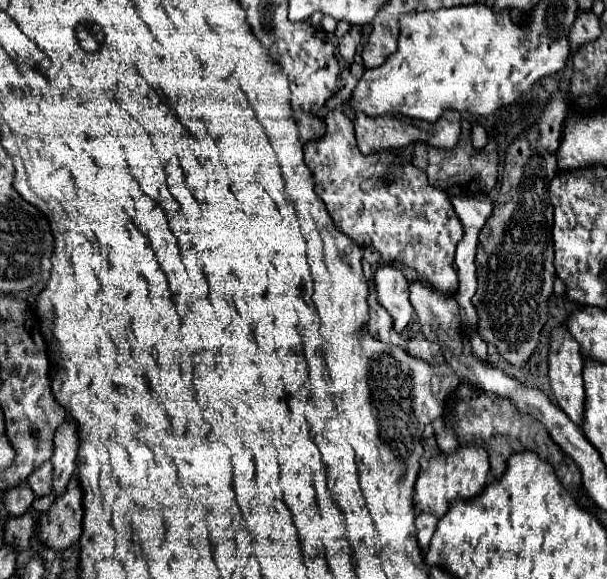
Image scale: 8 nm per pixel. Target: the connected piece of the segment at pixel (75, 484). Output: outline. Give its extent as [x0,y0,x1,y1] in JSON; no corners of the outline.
[37,476,83,550]

